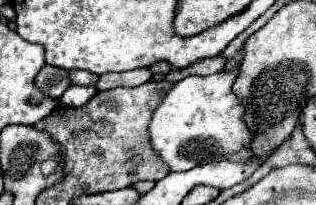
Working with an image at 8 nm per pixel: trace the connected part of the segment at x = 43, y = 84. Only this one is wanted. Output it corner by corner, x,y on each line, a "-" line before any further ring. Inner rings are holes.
46,65
36,77
36,85
40,91
44,91
44,95
60,97
66,91
66,87
70,85
70,79
68,79
66,69

